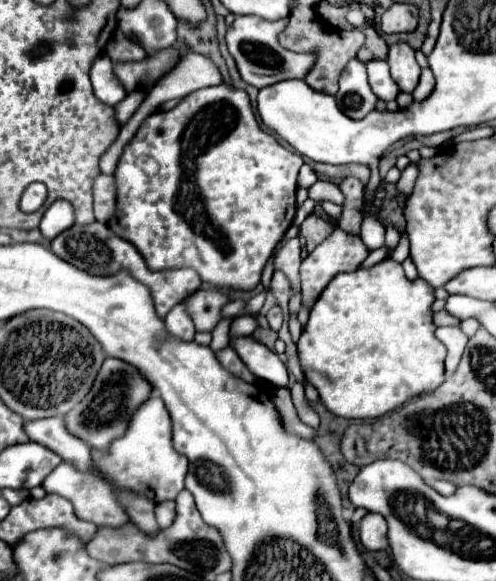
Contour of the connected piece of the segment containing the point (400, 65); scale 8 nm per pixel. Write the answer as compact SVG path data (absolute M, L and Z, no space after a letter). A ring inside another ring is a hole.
M407 43L391 45L387 63L391 67L391 77L395 79L399 89L405 93L413 93L421 77L421 67L415 61L415 51Z

